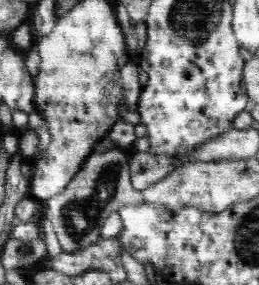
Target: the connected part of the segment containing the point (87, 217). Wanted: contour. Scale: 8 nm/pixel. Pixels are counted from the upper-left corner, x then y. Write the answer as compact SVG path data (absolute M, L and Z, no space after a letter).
M112 144L104 154L90 154L67 188L44 204L62 252L70 254L96 244L110 215L125 204L142 205L144 198L132 183L129 161L123 150Z

